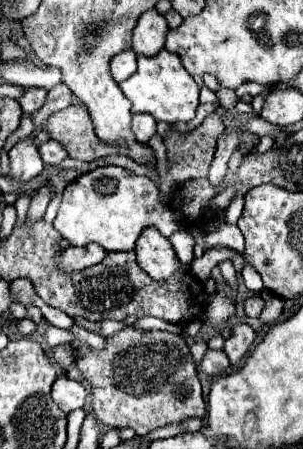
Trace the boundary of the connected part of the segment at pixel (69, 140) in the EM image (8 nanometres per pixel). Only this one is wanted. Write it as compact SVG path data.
M70 105L70 107L54 113L46 121L44 129L50 131L50 137L60 141L66 147L68 155L74 159L94 161L94 159L100 159L106 155L120 153L116 147L100 143L84 105Z

